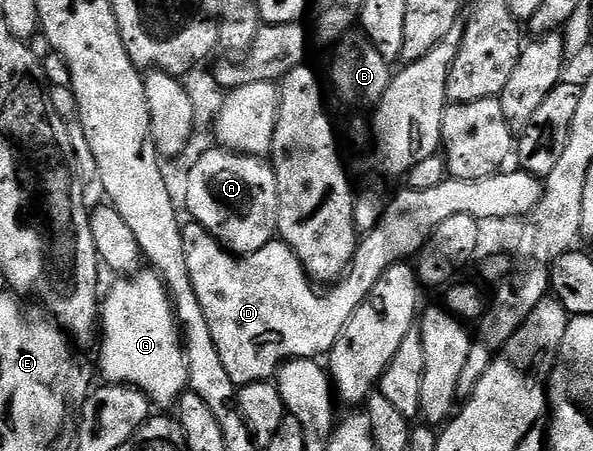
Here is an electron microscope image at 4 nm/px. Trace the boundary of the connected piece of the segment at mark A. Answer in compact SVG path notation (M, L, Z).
M220 145L214 148L214 151L203 152L189 167L189 176L185 179L188 218L203 225L226 251L250 255L274 242L277 235L279 197L275 173L264 158L239 155Z

